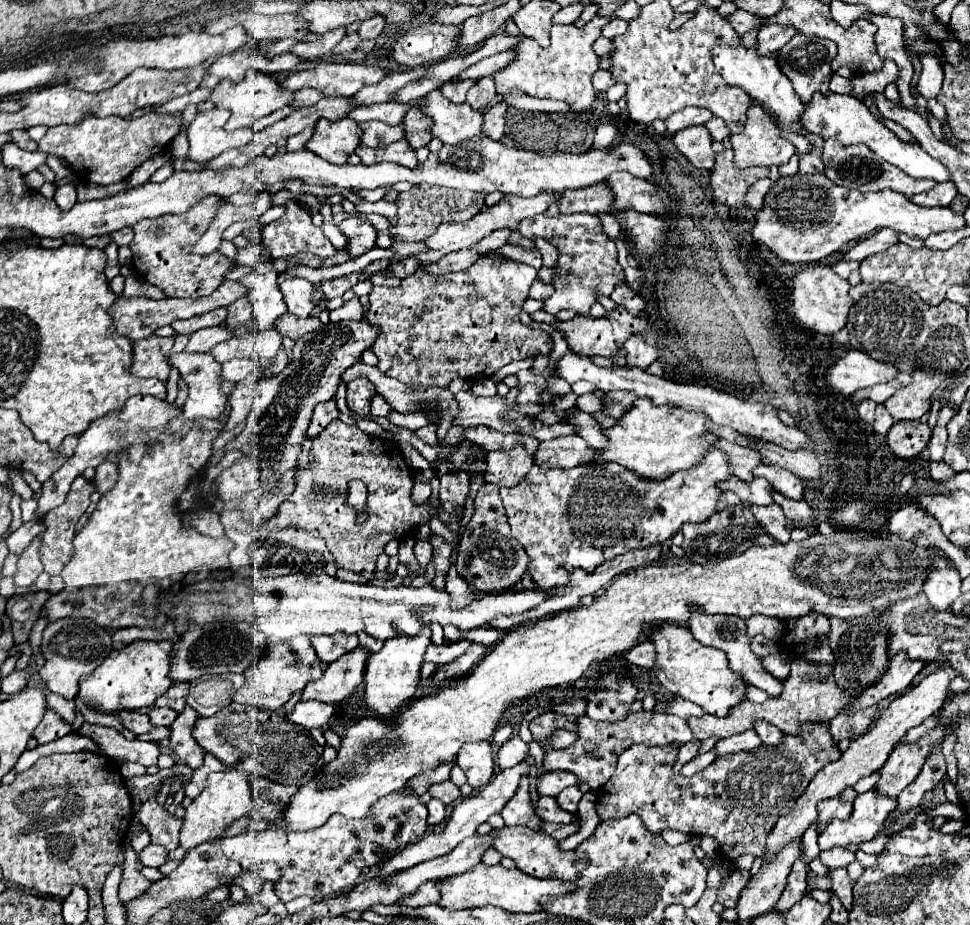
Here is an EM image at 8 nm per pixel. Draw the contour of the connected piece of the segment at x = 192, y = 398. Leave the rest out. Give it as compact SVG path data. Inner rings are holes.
M183 351L179 355L173 355L169 359L169 363L179 369L181 377L185 379L185 383L189 387L189 397L187 397L187 401L183 405L183 415L179 419L175 419L175 423L171 423L171 427L179 427L181 429L185 421L197 419L197 417L219 419L223 415L225 403L227 403L225 395L219 391L219 379L221 379L219 363L211 355L205 355L205 353L187 353L187 351Z

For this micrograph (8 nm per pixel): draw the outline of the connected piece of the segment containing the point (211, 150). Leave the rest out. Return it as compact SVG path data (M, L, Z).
M211 109L193 119L193 123L187 129L187 141L189 141L187 157L191 157L191 161L199 161L199 163L209 161L215 155L221 155L225 149L243 145L243 137L235 139L237 131L233 133L231 139L231 133L223 129L225 121L227 121L227 111L219 111L219 109Z

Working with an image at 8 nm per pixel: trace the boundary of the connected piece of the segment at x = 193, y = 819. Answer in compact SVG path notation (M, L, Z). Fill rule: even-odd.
M235 769L219 771L211 775L209 787L197 799L193 799L193 803L185 809L179 845L183 849L191 849L201 843L213 843L221 839L221 835L233 825L233 821L249 815L251 809L253 809L253 803L251 803L251 789L249 789L247 773L235 771Z

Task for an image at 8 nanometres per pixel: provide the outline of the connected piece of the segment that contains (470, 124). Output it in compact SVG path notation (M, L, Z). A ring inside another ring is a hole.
M439 89L431 91L421 101L423 105L419 109L433 119L431 127L433 137L441 139L443 143L455 145L461 143L463 139L473 139L475 135L485 137L485 133L481 131L483 125L481 111L467 107L467 103L455 105L449 99L445 99Z

